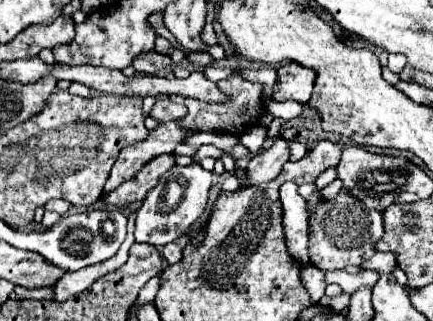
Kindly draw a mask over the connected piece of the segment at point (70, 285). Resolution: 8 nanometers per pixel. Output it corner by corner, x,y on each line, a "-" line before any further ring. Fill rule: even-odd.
132,212
128,216
127,236
117,254
103,263
64,274
55,285
54,300
63,302
78,295
87,289
97,278
114,271
127,261
129,249
136,242
134,236
136,214
136,212

